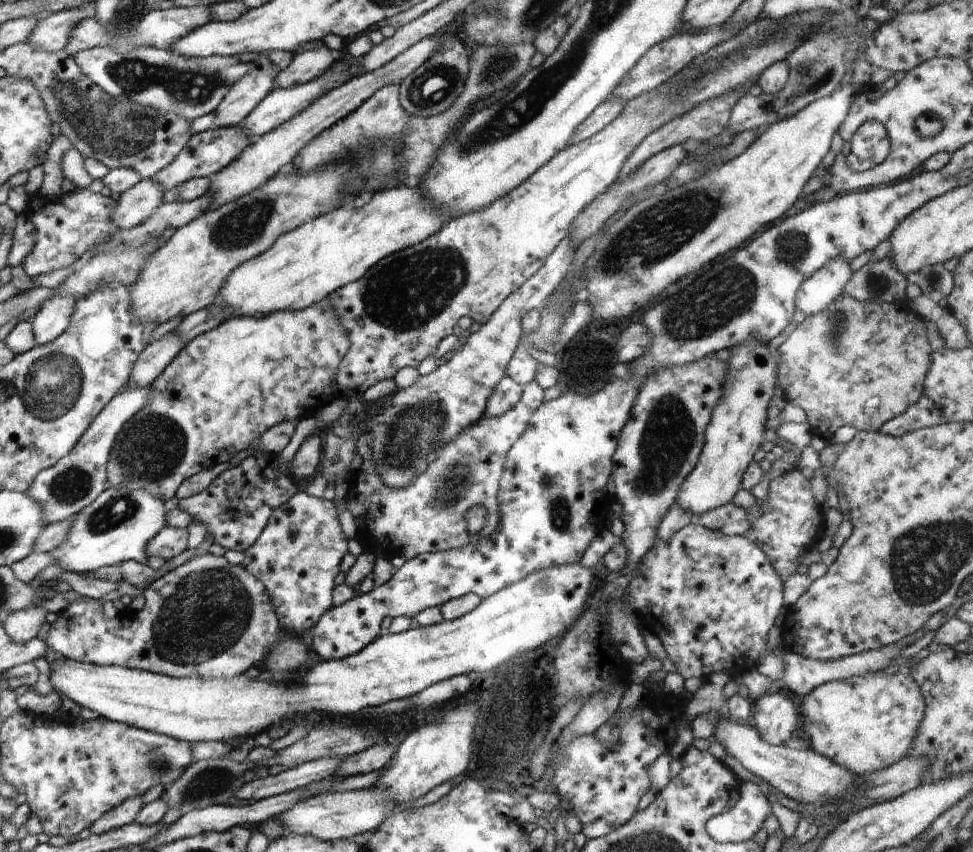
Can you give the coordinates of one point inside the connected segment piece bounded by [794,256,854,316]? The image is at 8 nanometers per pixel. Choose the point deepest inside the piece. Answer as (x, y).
(827, 283)

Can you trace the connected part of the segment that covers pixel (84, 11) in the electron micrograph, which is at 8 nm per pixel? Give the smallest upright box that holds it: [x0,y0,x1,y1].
[26,6,93,52]

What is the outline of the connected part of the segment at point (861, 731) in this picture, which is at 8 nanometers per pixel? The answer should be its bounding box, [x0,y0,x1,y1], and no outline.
[798,671,924,777]

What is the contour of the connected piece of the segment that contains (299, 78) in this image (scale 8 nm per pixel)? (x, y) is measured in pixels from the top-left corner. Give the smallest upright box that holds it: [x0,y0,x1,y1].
[272,44,336,90]

